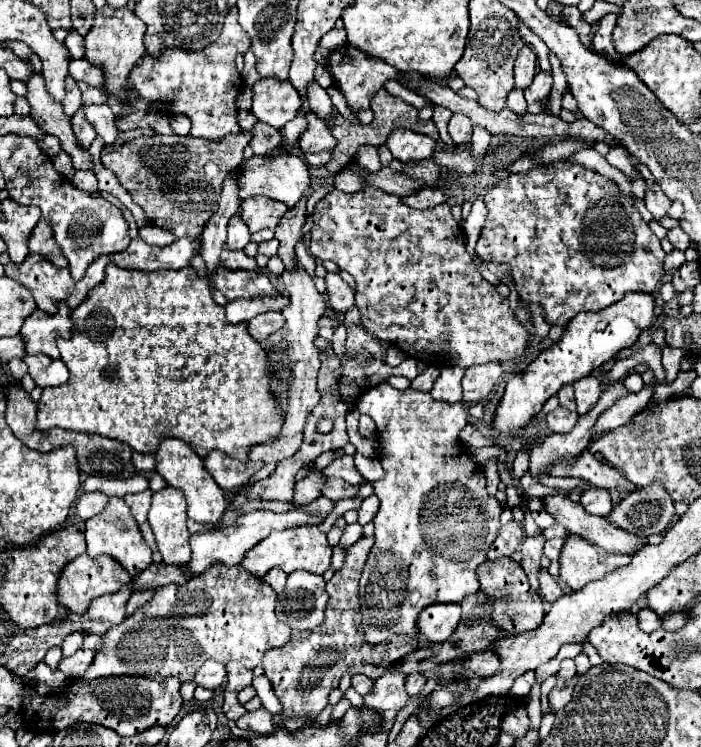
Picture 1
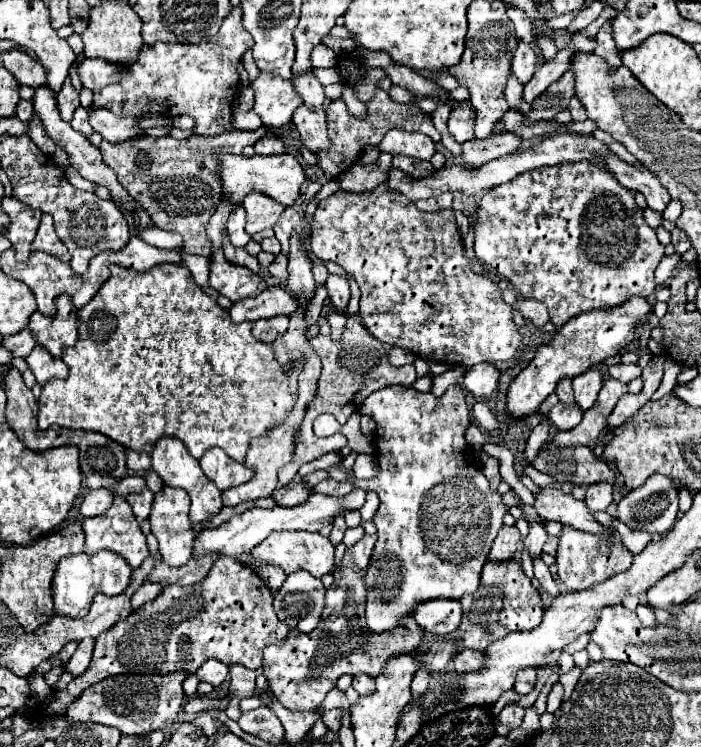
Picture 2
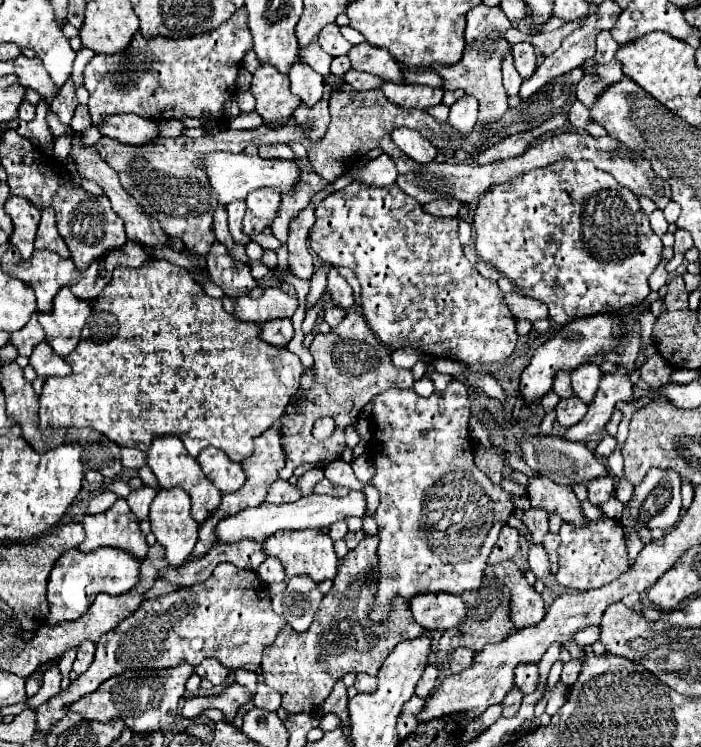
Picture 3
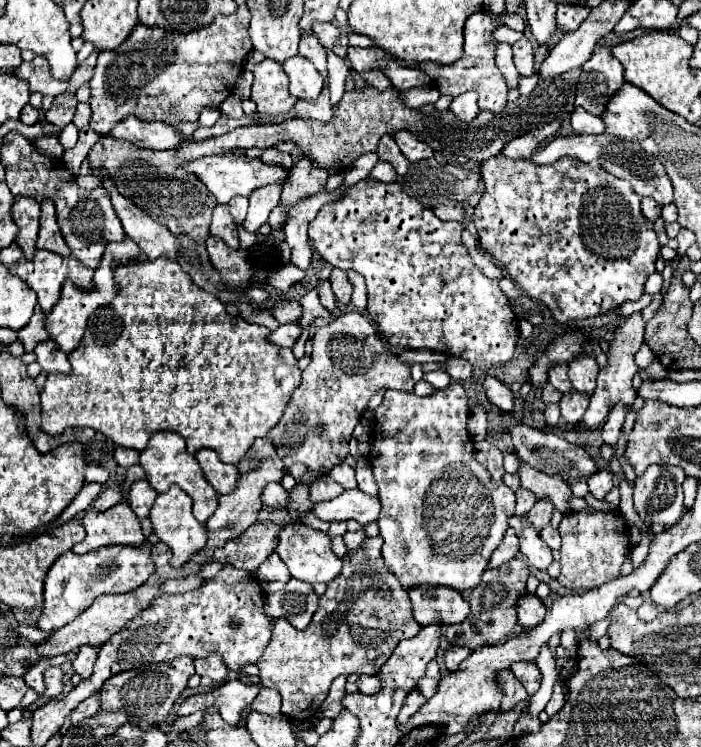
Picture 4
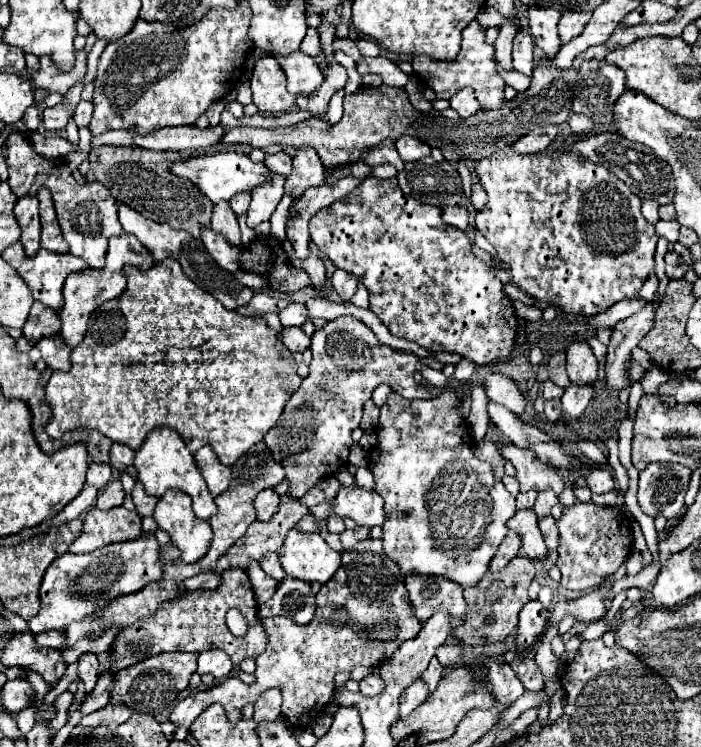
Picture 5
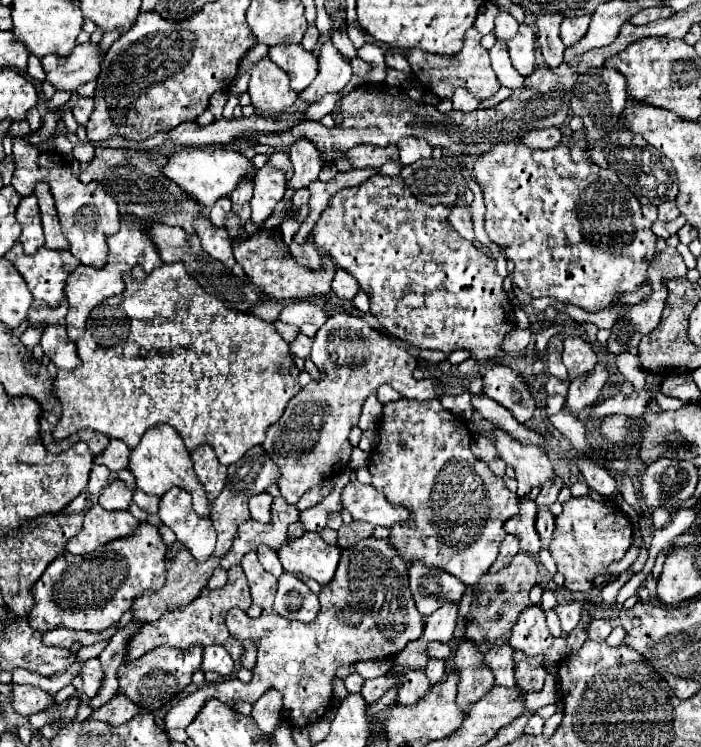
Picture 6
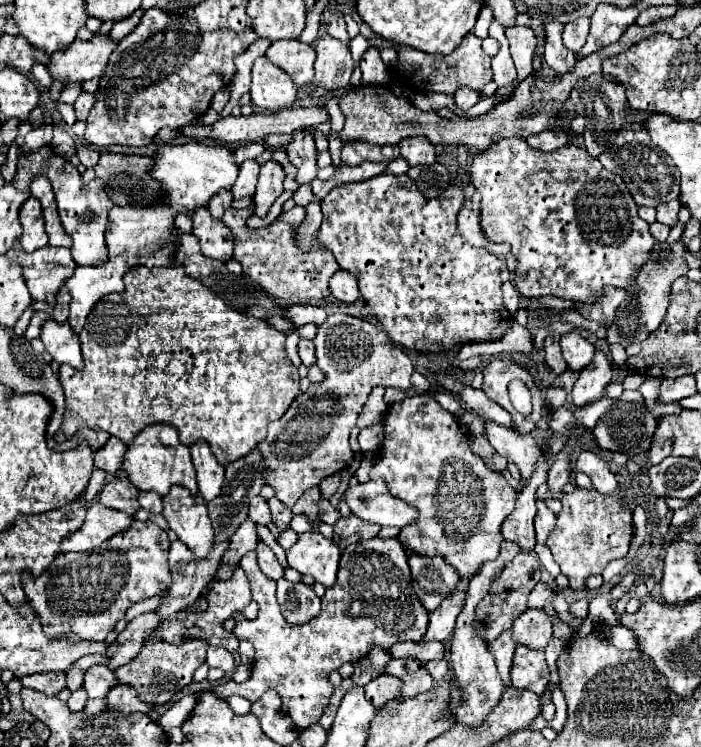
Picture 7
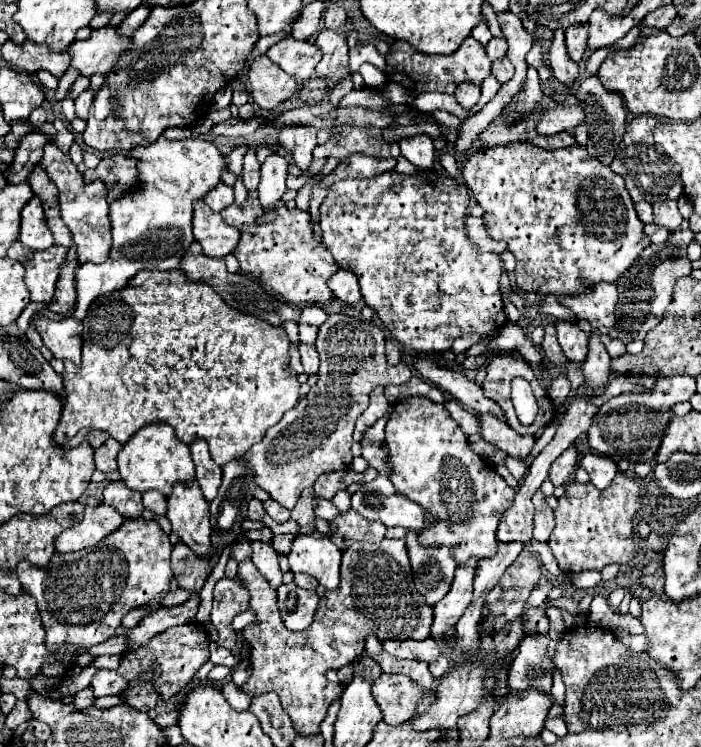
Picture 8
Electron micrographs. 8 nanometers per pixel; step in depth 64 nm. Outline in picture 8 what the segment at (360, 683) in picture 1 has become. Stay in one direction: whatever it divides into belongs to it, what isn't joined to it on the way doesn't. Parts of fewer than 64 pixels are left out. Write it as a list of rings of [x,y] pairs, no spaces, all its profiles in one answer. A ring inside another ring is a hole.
[[[382,674],[372,684],[372,696],[378,700],[388,724],[408,722],[428,692],[404,674]]]

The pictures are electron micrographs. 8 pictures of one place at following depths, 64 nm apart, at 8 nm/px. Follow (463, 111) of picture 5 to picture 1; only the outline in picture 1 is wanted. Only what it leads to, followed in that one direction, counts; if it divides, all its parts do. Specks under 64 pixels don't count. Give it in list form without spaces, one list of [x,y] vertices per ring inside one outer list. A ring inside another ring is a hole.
[[[452,114],[448,122],[448,132],[456,144],[466,144],[472,138],[472,120],[464,114]]]

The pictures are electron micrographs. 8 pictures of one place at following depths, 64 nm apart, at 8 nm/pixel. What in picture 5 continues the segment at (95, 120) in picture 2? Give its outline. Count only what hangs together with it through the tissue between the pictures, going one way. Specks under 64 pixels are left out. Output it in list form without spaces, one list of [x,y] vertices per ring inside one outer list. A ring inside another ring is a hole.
[[[222,124],[208,126],[208,128],[196,128],[190,126],[174,126],[152,132],[152,136],[136,136],[136,132],[130,132],[140,148],[146,150],[180,150],[180,152],[196,152],[210,146],[216,146],[222,142],[222,136],[226,130]]]

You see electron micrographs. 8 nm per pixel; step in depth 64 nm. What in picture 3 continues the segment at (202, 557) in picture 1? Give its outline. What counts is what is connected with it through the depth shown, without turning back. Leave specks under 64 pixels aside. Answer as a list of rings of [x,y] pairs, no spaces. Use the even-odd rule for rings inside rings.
[[[348,492],[342,498],[332,498],[332,496],[302,496],[298,502],[292,504],[260,504],[260,508],[246,508],[246,512],[240,512],[232,518],[226,518],[218,524],[216,534],[218,534],[218,544],[236,544],[242,538],[250,538],[250,540],[258,540],[264,542],[270,534],[280,532],[280,530],[304,530],[304,528],[324,528],[334,524],[336,520],[348,518],[348,516],[358,516],[358,518],[366,518],[366,498],[364,494],[358,492]]]

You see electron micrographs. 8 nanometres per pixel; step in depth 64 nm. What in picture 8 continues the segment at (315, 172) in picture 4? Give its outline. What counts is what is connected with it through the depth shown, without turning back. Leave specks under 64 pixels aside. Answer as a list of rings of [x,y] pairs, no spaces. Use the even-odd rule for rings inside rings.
[[[296,126],[296,128],[286,128],[280,132],[280,144],[284,148],[288,148],[296,160],[296,164],[306,170],[312,162],[312,150],[318,146],[318,138],[316,138],[316,130],[314,128],[304,128],[304,126]]]

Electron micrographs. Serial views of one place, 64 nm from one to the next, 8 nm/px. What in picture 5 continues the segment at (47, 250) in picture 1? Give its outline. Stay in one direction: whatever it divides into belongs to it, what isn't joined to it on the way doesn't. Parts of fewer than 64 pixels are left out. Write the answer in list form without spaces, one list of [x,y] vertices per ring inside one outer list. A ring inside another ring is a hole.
[[[40,188],[36,198],[40,200],[40,222],[42,222],[42,240],[40,246],[44,250],[52,250],[52,252],[68,252],[68,244],[62,238],[58,220],[56,220],[56,212],[54,212],[54,202],[50,196],[48,188]]]

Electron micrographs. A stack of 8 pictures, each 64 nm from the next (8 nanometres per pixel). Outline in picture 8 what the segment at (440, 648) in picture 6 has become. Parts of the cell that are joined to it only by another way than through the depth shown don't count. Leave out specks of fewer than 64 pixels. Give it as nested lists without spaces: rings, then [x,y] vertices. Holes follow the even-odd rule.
[[[428,638],[424,642],[418,640],[384,640],[384,650],[396,658],[412,658],[412,660],[424,660],[434,662],[440,656],[438,642],[434,638]]]

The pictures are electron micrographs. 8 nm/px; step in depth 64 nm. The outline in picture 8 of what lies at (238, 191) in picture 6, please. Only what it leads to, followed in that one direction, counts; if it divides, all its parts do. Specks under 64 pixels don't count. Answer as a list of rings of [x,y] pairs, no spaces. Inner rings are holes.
[[[248,148],[248,152],[244,154],[244,176],[242,176],[242,182],[244,182],[246,190],[252,192],[252,190],[256,190],[258,180],[260,180],[260,162],[256,160],[256,152],[252,148]]]

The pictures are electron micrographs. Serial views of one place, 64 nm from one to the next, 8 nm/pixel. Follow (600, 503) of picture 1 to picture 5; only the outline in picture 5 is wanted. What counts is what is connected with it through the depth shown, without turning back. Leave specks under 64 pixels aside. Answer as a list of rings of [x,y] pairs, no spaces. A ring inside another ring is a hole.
[[[592,466],[586,474],[586,484],[592,492],[596,494],[606,494],[610,490],[616,488],[616,482],[614,482],[614,476],[610,470],[606,468],[598,468],[598,466]]]

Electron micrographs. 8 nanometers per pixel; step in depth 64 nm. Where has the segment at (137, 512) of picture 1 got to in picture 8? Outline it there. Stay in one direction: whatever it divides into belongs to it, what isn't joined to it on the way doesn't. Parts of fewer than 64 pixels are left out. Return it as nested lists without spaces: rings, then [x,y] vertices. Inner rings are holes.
[[[148,490],[142,494],[142,500],[144,500],[144,508],[156,512],[158,516],[164,516],[166,514],[166,496],[156,492],[156,490]]]

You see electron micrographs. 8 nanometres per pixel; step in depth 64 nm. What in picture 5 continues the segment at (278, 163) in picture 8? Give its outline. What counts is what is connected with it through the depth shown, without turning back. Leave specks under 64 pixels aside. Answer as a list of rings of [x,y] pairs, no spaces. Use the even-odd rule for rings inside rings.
[[[272,174],[272,178],[256,188],[252,188],[252,202],[248,208],[248,226],[256,228],[258,224],[266,222],[272,212],[276,210],[276,204],[284,196],[284,176]]]

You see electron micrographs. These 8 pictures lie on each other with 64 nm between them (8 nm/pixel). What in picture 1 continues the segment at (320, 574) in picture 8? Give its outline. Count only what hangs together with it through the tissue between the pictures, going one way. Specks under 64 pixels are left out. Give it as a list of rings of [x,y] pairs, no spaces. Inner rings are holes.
[[[292,528],[284,532],[272,532],[268,538],[258,542],[242,560],[242,568],[252,572],[254,576],[264,576],[270,568],[282,568],[284,572],[294,572],[294,570],[308,570],[312,574],[324,574],[330,568],[330,558],[332,558],[332,546],[326,540],[326,534],[320,532],[320,528]]]

